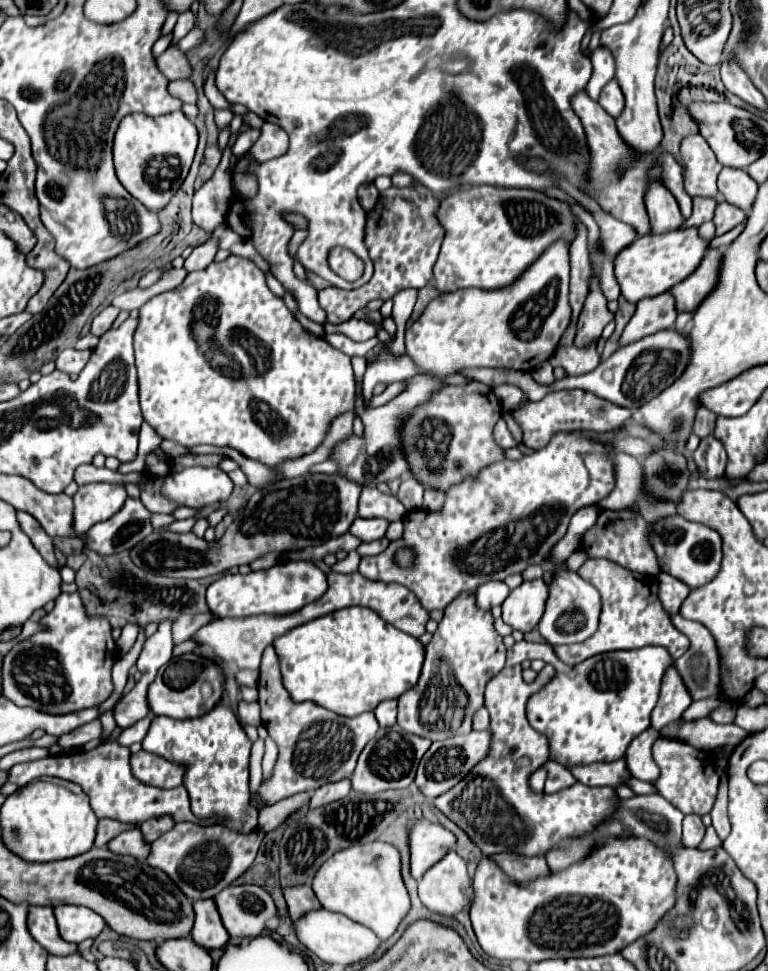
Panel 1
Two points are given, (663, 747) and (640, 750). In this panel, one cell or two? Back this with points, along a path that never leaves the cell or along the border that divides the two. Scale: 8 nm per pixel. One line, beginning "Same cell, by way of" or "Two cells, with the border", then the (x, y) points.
Two cells, with the border (654, 783), (660, 777), (660, 769), (658, 768), (658, 765), (654, 762), (654, 759), (652, 758), (651, 749), (654, 745), (654, 742), (660, 736)

